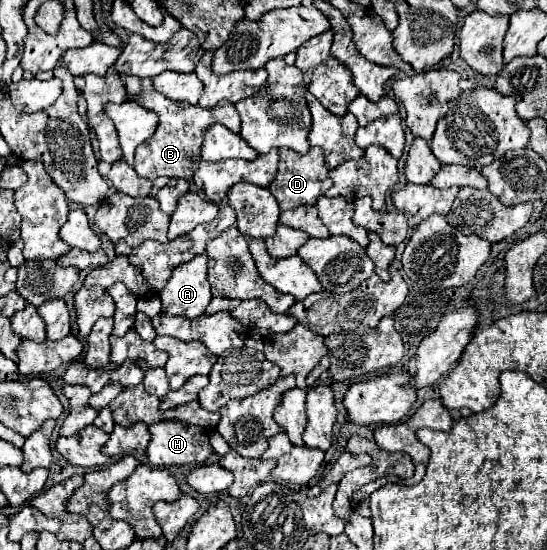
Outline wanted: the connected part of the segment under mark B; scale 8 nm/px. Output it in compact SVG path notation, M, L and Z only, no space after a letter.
M119 75L119 77L123 77L123 83L127 87L127 99L133 99L135 103L139 103L159 115L159 125L157 125L155 135L151 139L147 139L143 145L139 145L135 151L133 169L143 179L151 179L151 181L155 181L159 177L191 179L195 173L195 167L199 167L199 151L201 151L201 141L203 141L205 129L211 127L213 123L221 123L221 125L229 127L233 133L239 133L239 129L241 129L241 119L239 119L239 113L233 103L223 101L223 103L215 105L213 109L203 109L199 105L167 99L165 95L155 91L151 79L135 79L131 75Z

